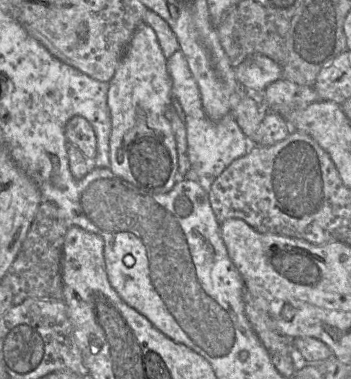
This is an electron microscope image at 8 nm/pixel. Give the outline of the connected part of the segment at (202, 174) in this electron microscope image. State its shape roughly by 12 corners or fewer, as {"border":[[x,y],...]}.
{"border":[[182,51],[167,59],[190,168],[208,187],[254,144],[233,114],[205,114]]}

